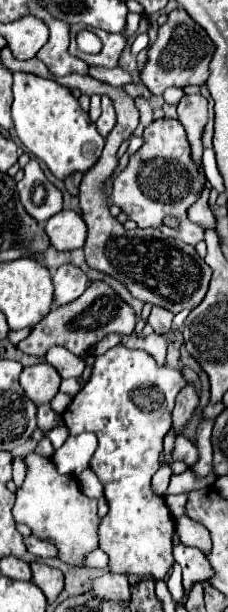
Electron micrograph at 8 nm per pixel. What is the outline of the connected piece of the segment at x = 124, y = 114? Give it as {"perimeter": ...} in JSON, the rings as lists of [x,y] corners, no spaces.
{"perimeter":[[[71,74],[71,76],[57,76],[55,82],[67,86],[67,88],[79,88],[83,94],[93,96],[93,94],[107,94],[113,100],[115,112],[117,112],[117,124],[105,138],[105,150],[97,164],[89,168],[89,172],[83,174],[81,186],[79,186],[79,200],[81,200],[81,210],[83,210],[83,220],[87,224],[87,242],[85,242],[85,258],[89,268],[105,272],[125,284],[129,292],[139,298],[141,302],[161,306],[171,310],[173,314],[185,310],[185,308],[195,308],[207,294],[207,286],[211,280],[211,268],[205,264],[205,260],[195,252],[193,246],[173,240],[165,236],[163,232],[157,232],[157,228],[135,228],[135,230],[125,230],[123,224],[109,214],[109,202],[107,194],[103,194],[103,182],[113,174],[117,166],[117,150],[119,146],[133,134],[133,130],[139,124],[139,110],[133,102],[131,96],[127,96],[121,88],[111,88],[105,82],[97,82],[91,76],[81,76],[81,74]]]}

